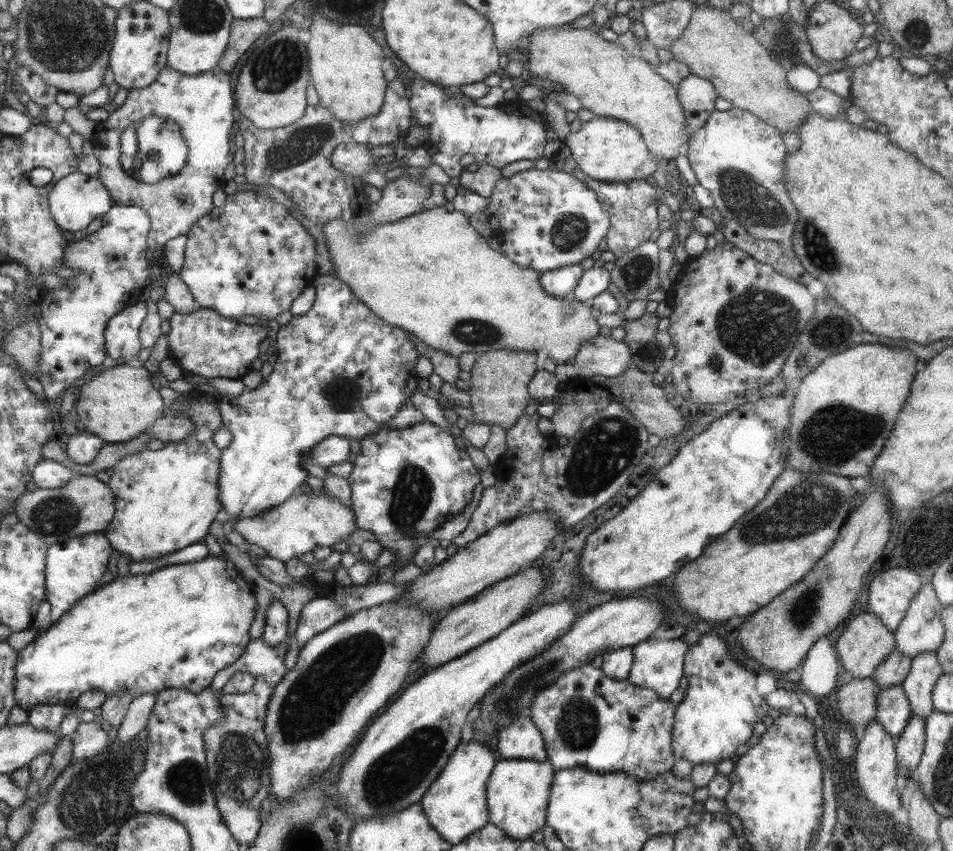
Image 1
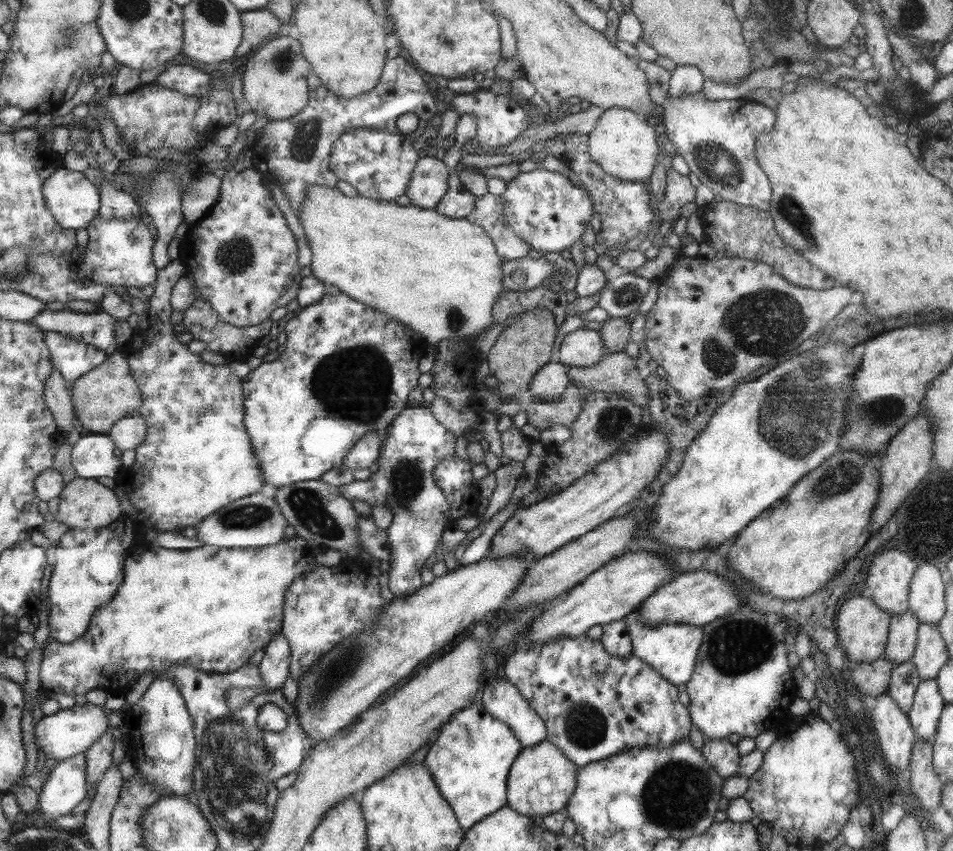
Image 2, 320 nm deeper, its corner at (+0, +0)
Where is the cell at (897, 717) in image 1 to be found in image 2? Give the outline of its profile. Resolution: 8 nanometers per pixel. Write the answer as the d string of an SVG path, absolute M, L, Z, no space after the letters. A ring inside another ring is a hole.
M909 661L900 662L891 671L887 696L895 700L898 708L907 713L912 706L915 690L920 682L917 669Z

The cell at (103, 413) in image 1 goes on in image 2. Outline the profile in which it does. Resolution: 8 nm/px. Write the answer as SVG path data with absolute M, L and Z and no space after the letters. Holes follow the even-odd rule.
M120 351L109 355L101 366L73 382L71 391L77 420L92 433L109 434L115 423L139 414L143 404L140 386L132 375L127 357Z

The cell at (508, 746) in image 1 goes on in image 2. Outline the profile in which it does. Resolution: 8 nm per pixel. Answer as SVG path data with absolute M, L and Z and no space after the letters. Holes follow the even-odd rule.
M495 678L483 688L483 708L495 720L507 725L522 748L539 744L546 738L546 727L538 714L517 692L517 688L504 678Z

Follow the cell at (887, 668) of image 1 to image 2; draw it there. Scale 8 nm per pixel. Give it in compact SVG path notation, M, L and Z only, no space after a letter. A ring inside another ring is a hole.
M911 611L890 616L889 635L881 658L887 659L892 668L912 657L919 623Z

